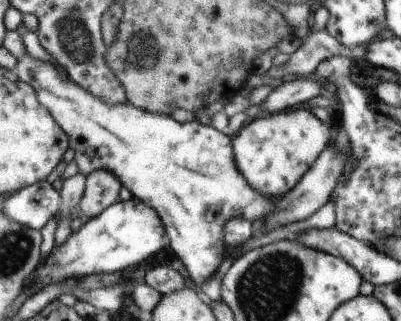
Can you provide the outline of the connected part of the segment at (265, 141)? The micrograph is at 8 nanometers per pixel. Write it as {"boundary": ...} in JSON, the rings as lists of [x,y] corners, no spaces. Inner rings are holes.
{"boundary":[[[291,109],[248,120],[233,136],[234,157],[245,180],[265,198],[279,200],[290,191],[329,143],[329,129],[305,109]]]}

